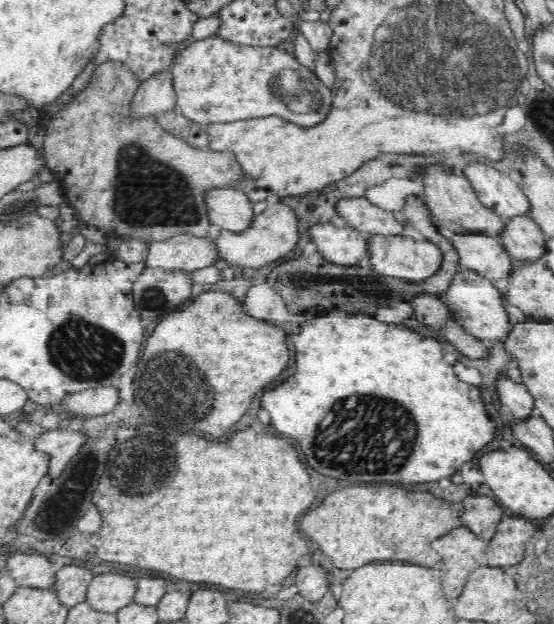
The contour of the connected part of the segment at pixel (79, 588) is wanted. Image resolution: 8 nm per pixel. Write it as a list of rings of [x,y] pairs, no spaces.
[[[64,565],[56,571],[52,589],[56,592],[58,601],[67,608],[85,601],[85,591],[88,583],[94,577],[88,569],[76,565]]]

